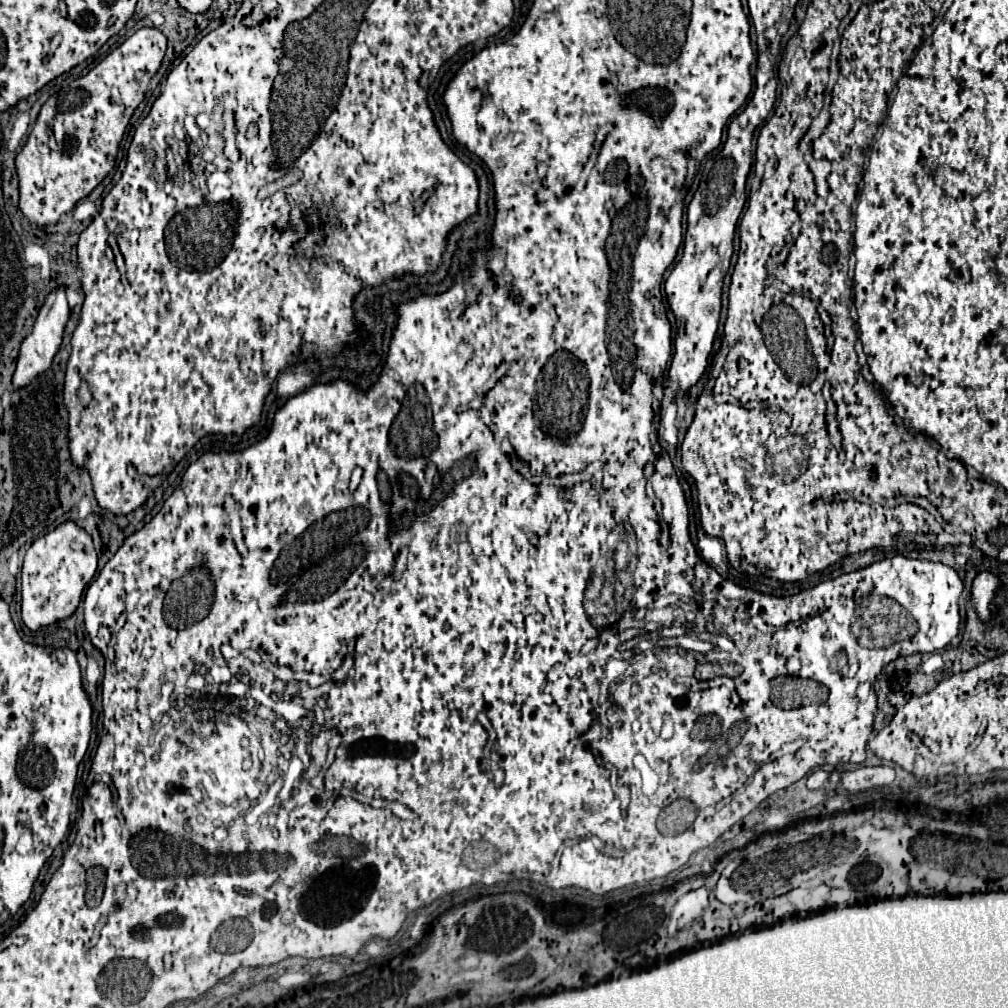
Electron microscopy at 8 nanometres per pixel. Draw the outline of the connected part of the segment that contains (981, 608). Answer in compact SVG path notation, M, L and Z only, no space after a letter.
M981 572L973 580L973 590L971 590L973 604L975 604L975 610L983 622L989 620L989 602L997 590L999 590L999 580L989 572Z

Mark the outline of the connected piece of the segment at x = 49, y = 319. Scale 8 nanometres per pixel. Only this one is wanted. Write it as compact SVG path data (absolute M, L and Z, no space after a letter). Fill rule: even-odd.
M57 288L45 298L45 304L39 310L37 322L33 326L33 332L21 344L21 352L17 358L17 370L13 374L13 386L17 390L27 386L29 382L33 382L39 374L43 374L51 366L51 362L53 362L53 358L61 346L61 336L63 336L67 320L69 320L69 306L67 306L67 298L65 298L65 290Z

